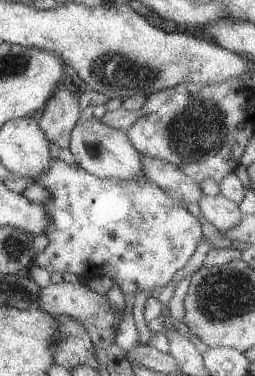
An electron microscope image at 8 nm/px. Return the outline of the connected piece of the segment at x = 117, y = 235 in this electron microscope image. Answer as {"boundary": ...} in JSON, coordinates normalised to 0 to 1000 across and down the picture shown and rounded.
{"boundary":[[[200,418],[196,447],[114,487],[137,487],[188,511],[188,521],[161,535],[188,577],[188,596],[173,604],[188,644],[133,684],[125,702],[176,713],[192,726],[286,726],[329,745],[424,737],[482,785],[529,787],[553,774],[588,774],[588,787],[616,787],[675,731],[733,699],[780,633],[796,633],[773,580],[569,471],[396,476],[302,436]]]}

